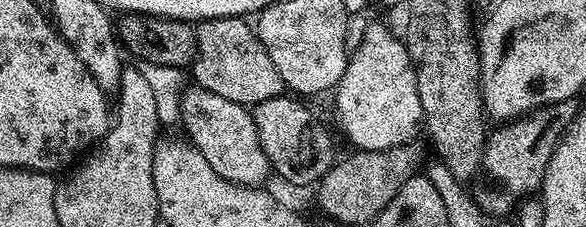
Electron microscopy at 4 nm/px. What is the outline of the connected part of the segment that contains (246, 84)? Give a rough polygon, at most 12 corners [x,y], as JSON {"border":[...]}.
{"border":[[246,18],[197,23],[205,93],[257,104],[284,87]]}

